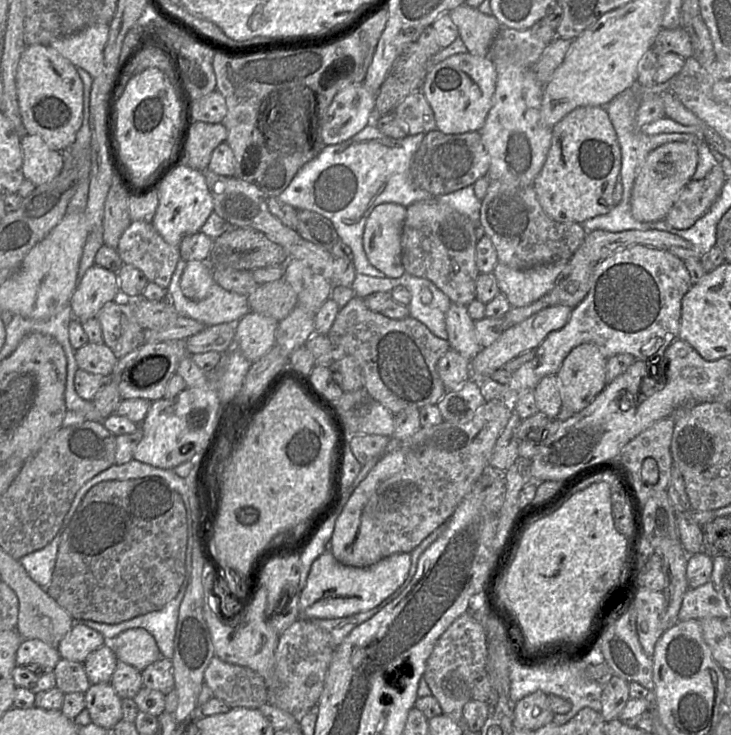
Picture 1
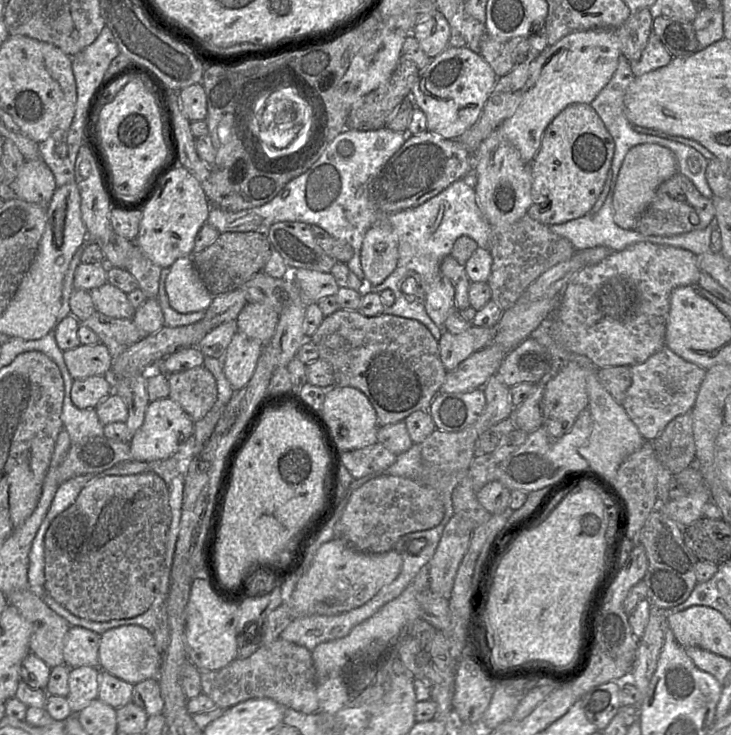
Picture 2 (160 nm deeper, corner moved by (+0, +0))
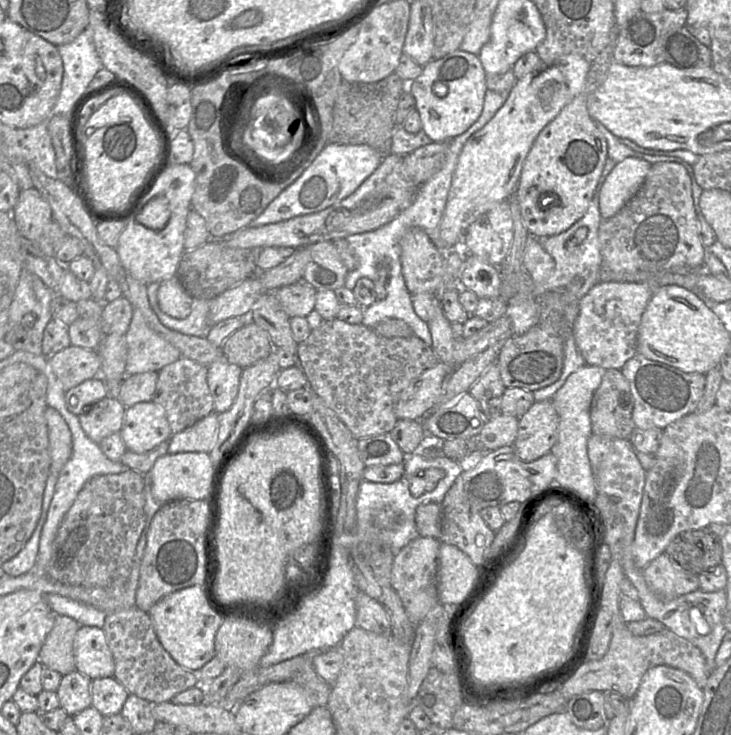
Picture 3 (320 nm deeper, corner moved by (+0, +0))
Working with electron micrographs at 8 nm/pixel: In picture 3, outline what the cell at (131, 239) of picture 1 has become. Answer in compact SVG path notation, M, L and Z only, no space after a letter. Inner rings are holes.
M133 309L133 317L125 338L127 375L159 372L182 357L179 349L150 328L138 309Z

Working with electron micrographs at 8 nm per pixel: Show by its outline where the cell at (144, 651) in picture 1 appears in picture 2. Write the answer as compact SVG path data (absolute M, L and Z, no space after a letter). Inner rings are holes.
M122 625L107 630L101 635L99 644L100 670L134 685L151 678L159 680L161 655L156 646L153 633L139 625Z

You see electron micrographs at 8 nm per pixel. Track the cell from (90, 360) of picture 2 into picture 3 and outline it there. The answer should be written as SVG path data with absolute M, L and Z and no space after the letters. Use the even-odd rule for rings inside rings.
M70 345L49 356L48 362L65 392L100 375L101 359L94 349Z

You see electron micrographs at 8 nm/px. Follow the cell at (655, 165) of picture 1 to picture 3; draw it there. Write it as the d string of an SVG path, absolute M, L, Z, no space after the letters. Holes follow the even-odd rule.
M627 157L607 175L599 196L602 219L614 216L642 186L651 164L639 157Z

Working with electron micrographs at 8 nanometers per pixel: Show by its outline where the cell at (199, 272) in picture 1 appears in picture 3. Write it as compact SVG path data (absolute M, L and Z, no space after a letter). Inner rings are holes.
M175 275L160 282L158 302L163 312L172 317L183 319L191 313L193 297L185 291Z

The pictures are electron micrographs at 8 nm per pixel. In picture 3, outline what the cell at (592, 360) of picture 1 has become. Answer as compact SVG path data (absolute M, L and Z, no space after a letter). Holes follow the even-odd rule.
M551 400L534 402L519 418L517 436L512 444L523 462L532 462L550 452L556 443L559 418Z

